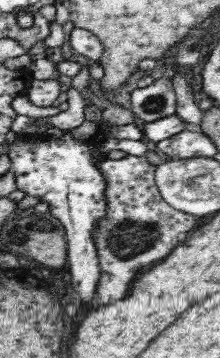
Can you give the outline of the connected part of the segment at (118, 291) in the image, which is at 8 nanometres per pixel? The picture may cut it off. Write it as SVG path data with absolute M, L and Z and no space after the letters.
M127 154L121 159L111 159L106 157L100 164L105 178L107 178L107 215L100 221L96 235L96 247L100 259L101 276L97 284L97 295L99 301L110 305L114 301L126 297L133 281L152 267L157 262L162 261L171 253L175 245L183 237L181 233L191 231L197 225L197 217L171 207L162 197L156 183L154 182L155 166L149 164L143 156L133 156Z

